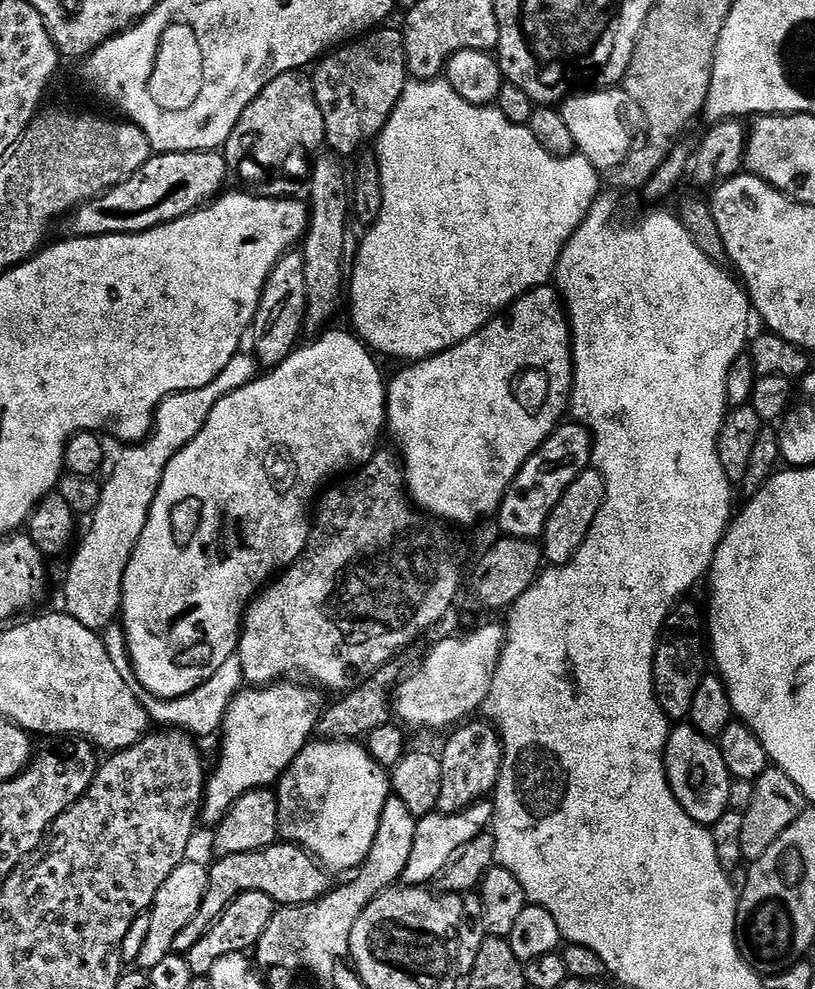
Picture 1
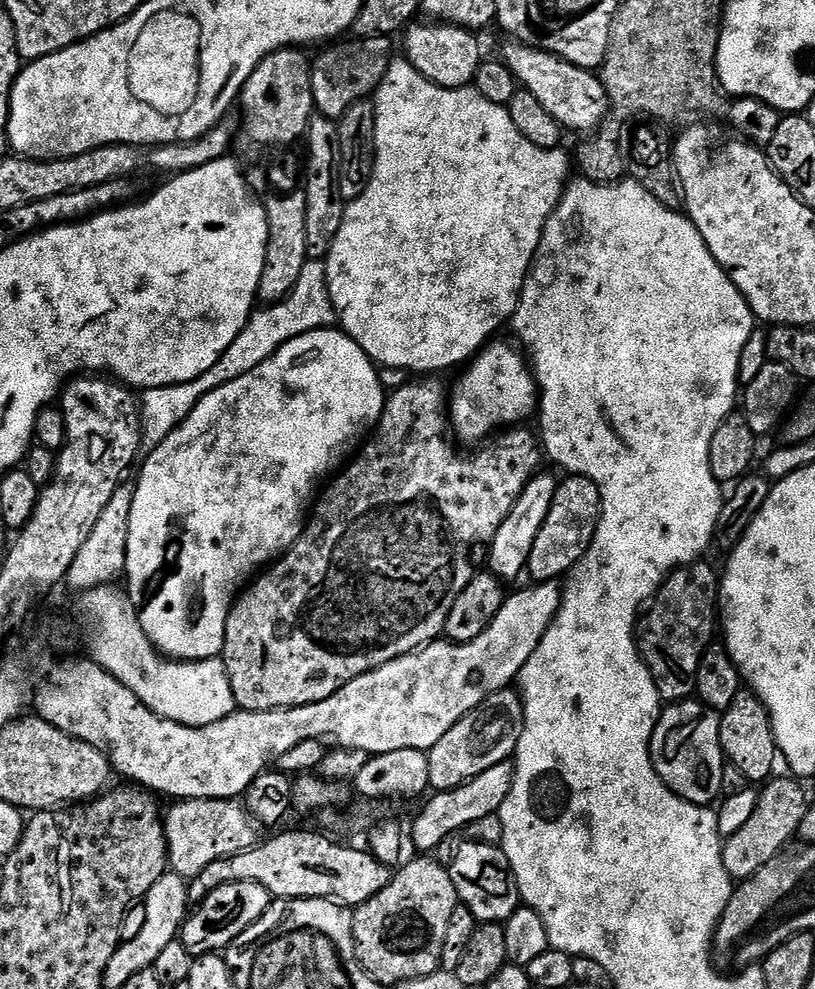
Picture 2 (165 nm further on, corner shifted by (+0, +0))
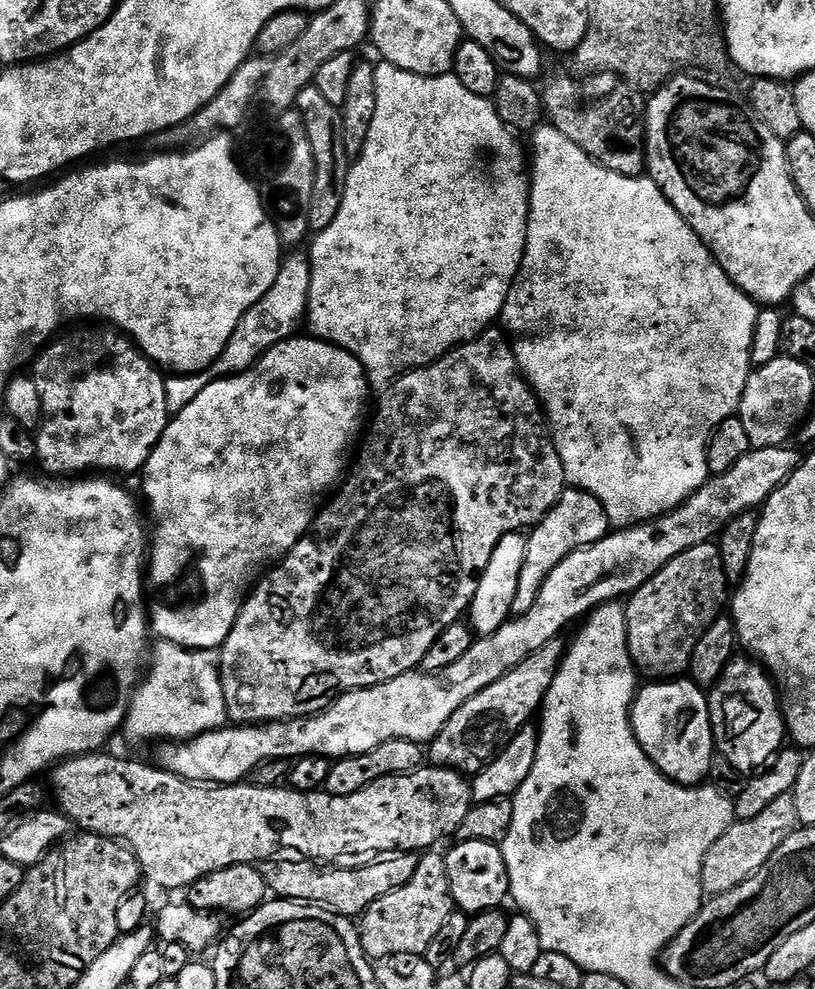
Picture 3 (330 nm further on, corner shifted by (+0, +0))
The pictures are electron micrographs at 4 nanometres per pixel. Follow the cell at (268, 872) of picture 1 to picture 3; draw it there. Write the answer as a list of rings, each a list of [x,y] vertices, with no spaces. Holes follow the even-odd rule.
[[[397,852],[391,858],[380,858],[377,864],[364,862],[361,868],[340,868],[344,866],[314,866],[313,861],[307,858],[273,858],[265,860],[259,865],[259,870],[264,875],[264,881],[268,883],[269,893],[281,900],[294,900],[306,904],[323,906],[331,911],[337,912],[340,916],[349,918],[359,917],[378,898],[406,886],[410,878],[414,878],[414,870],[418,870],[420,856],[414,852]]]

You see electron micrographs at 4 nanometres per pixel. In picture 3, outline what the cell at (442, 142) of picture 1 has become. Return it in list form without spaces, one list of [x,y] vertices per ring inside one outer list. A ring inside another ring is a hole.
[[[383,62],[376,64],[376,89],[378,106],[370,122],[370,134],[366,134],[366,146],[362,146],[362,154],[351,161],[342,194],[342,206],[338,206],[338,218],[334,218],[334,222],[330,222],[326,230],[315,233],[311,241],[312,273],[306,328],[312,331],[309,333],[315,339],[325,340],[327,344],[354,354],[354,358],[362,362],[369,385],[373,389],[383,390],[405,372],[411,372],[414,368],[425,368],[460,344],[475,340],[501,319],[504,303],[516,281],[520,259],[526,250],[528,199],[532,189],[530,160],[526,155],[525,145],[523,148],[520,145],[521,137],[506,127],[502,118],[498,118],[496,105],[489,97],[466,90],[466,86],[462,86],[462,82],[458,82],[458,78],[451,74],[419,76]]]

